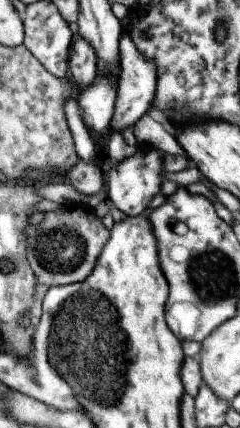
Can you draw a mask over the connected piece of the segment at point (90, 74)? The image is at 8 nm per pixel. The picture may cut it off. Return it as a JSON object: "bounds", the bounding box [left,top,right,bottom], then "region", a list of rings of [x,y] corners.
{"bounds":[71,37,99,92],"region":[[[76,37],[74,49],[71,52],[71,76],[80,92],[92,86],[99,77],[98,55],[95,48],[84,37]]]}

